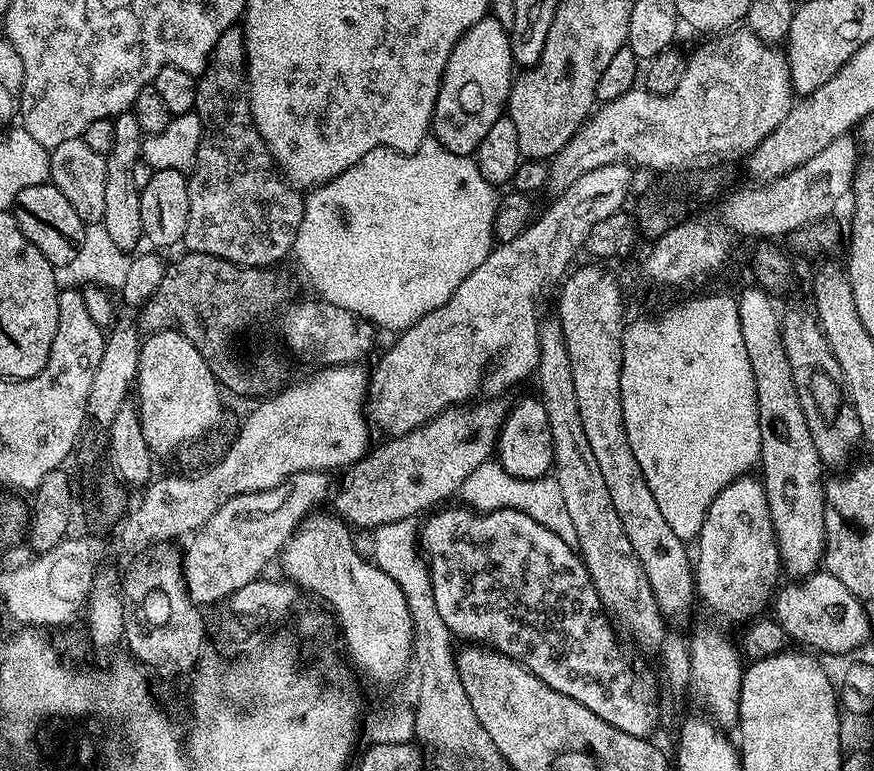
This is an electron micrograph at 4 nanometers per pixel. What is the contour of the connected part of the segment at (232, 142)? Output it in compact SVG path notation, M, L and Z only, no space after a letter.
M233 26L224 31L222 38L214 46L214 50L208 59L208 65L200 73L196 81L196 116L202 122L204 133L198 146L196 165L188 176L188 189L190 190L190 218L186 218L186 234L182 241L183 247L189 252L198 254L210 254L214 258L222 258L226 262L234 262L242 265L243 268L271 268L279 265L279 260L289 259L290 253L296 247L298 238L298 226L302 226L302 214L304 213L304 196L301 189L297 188L283 172L276 166L276 159L270 154L262 134L256 128L254 118L250 114L250 102L248 101L248 63L244 53L244 29L240 26Z

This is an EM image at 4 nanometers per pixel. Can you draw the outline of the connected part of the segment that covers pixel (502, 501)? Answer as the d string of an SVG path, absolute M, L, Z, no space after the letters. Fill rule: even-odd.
M489 462L478 466L474 474L470 474L458 491L459 498L467 507L478 512L493 512L499 508L513 508L522 514L530 514L546 530L558 534L567 544L575 545L574 522L570 522L570 514L566 514L566 506L562 502L562 490L558 490L555 478L538 480L517 480L511 476L499 463Z

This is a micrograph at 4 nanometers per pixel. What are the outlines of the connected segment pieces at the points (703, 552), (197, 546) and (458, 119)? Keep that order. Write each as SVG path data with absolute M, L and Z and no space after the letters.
M751 475L737 478L734 482L726 485L719 494L714 498L714 502L710 502L706 518L700 527L700 535L698 543L694 548L694 575L696 577L696 596L704 599L704 604L712 612L717 612L724 620L740 620L739 622L747 622L753 618L759 617L764 607L769 607L770 599L773 597L774 589L777 587L775 576L781 575L782 565L780 563L780 548L776 545L776 535L774 534L774 526L770 518L770 510L768 509L768 499L764 493L764 485L759 479L752 480Z
M324 470L299 472L287 476L277 488L221 500L210 518L206 518L187 541L188 553L184 552L182 556L185 584L193 602L197 606L205 606L219 600L227 601L239 588L257 579L268 560L275 561L279 557L290 529L299 524L306 513L315 509L312 507L324 495L329 495L328 476Z
M491 14L486 15L478 22L474 22L474 26L470 26L470 30L462 34L462 38L458 38L446 62L446 70L440 79L440 89L432 115L431 135L446 150L454 154L472 156L478 150L482 138L490 134L490 126L494 126L494 122L498 122L498 118L505 115L513 79L514 65L508 29L504 28L502 22L498 22Z

